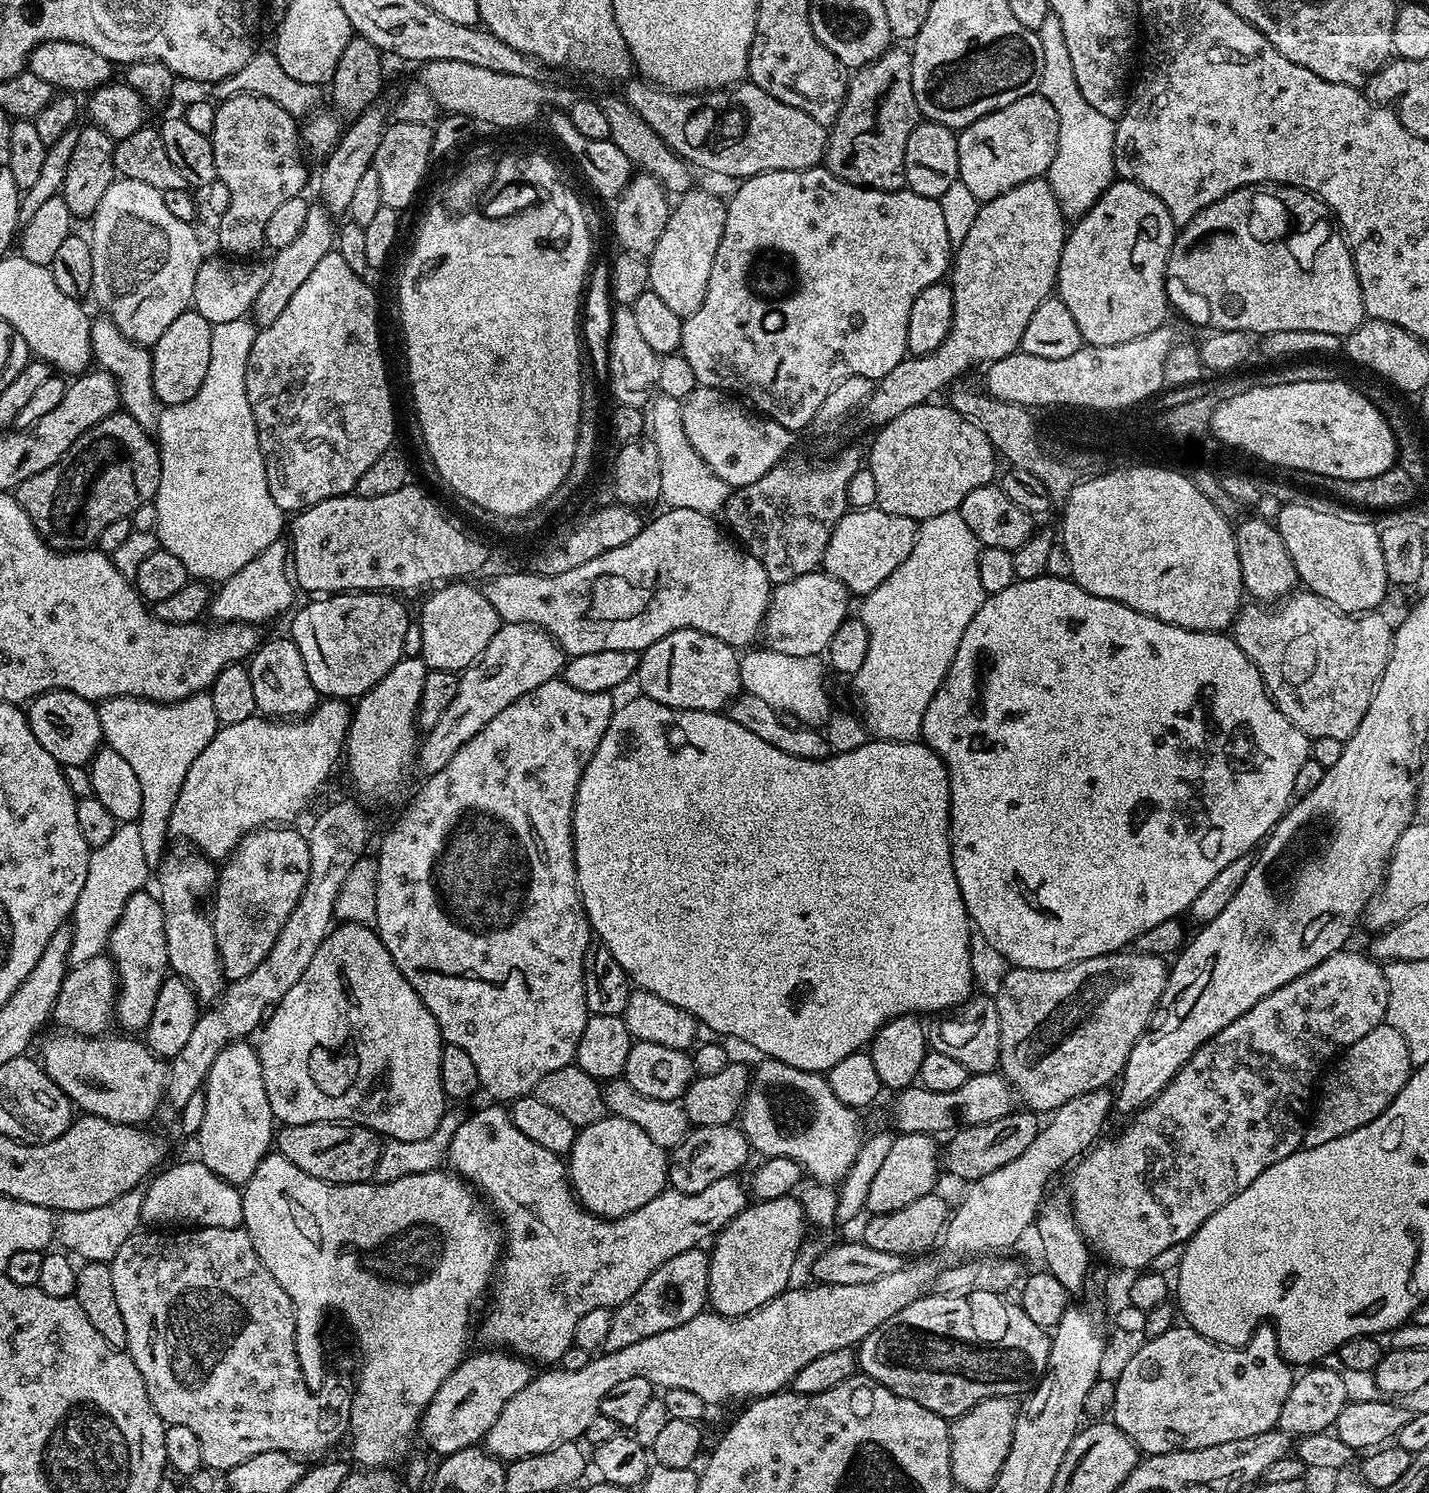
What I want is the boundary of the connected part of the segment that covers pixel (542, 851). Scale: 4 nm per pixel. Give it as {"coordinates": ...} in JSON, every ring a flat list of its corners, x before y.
{"coordinates":[[557,678,550,682,542,682,542,686,538,686,538,690,530,690,530,694,522,694,522,698,518,698,518,702,510,702,510,706,506,706,506,710,502,710,502,714,497,714,496,717,490,718,490,722,486,722,486,726,482,726,482,730,478,730,478,734,474,734,474,738,470,738,470,742,466,742,466,746,462,746,462,750,458,750,458,754,454,754,454,758,450,758,450,762,446,762,446,766,442,766,442,770,438,770,438,774,429,776,423,781,425,784,417,790,416,797,405,806,404,813,393,822,392,829,381,838,380,853,375,853,374,856,376,869,378,870,378,894,376,895,376,922,374,931,380,935,380,941,386,946,386,950,390,950,390,958,394,958,394,962,398,966,398,970,402,970,406,982,410,982,410,986,414,986,418,998,422,998,426,1010,430,1010,430,1014,434,1014,434,1022,438,1022,443,1043,462,1046,462,1050,466,1050,466,1054,470,1054,470,1058,478,1070,481,1089,485,1093,488,1091,496,1099,493,1101,496,1102,511,1102,517,1100,519,1096,535,1093,538,1082,543,1076,550,1074,550,1070,562,1070,562,1066,573,1063,576,1058,576,1051,578,1050,578,1042,582,1038,582,1030,586,1030,586,1022,590,1013,586,1006,584,959,586,958,586,950,593,939,594,933,588,926,588,916,584,913,584,903,580,897,578,882,576,881,574,842,572,841,572,815,574,814,574,802,578,794,578,782,582,782,582,774,586,770,590,758,594,758,594,750,598,750,598,742,602,742,602,734,606,734,606,726,610,726,610,718,614,711,612,698,614,698,612,692,586,694,582,690,574,690,574,686,570,686,562,678]]}

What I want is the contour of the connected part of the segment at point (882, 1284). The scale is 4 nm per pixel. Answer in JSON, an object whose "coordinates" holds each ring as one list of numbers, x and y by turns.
{"coordinates":[[916,1258,904,1267,894,1270,894,1274,882,1274,882,1278,877,1278,875,1282,858,1282,858,1286,842,1286,841,1284,822,1284,819,1282,813,1283,813,1288,796,1288,797,1286,789,1287,787,1292,778,1294,770,1302,766,1302,766,1306,762,1306,758,1310,748,1312,745,1316,731,1317,720,1316,711,1310,700,1312,694,1318,690,1318,690,1322,682,1322,682,1326,674,1326,674,1330,662,1330,662,1334,650,1334,650,1338,642,1338,642,1342,634,1342,634,1346,622,1346,622,1350,614,1350,613,1352,601,1351,599,1354,593,1355,590,1362,586,1362,586,1366,582,1366,582,1370,562,1370,559,1366,553,1367,551,1370,544,1370,541,1374,533,1375,533,1378,525,1388,520,1390,518,1394,514,1394,514,1398,510,1398,510,1402,506,1402,506,1406,502,1406,502,1414,498,1414,498,1418,494,1421,494,1426,490,1426,490,1430,484,1435,482,1444,483,1447,497,1460,501,1462,511,1462,518,1458,526,1458,530,1454,542,1454,546,1450,550,1450,554,1446,562,1446,579,1441,585,1435,588,1427,592,1424,592,1419,600,1414,600,1403,602,1398,606,1398,606,1394,613,1386,619,1386,621,1382,634,1378,646,1378,646,1382,650,1382,657,1389,667,1390,677,1388,678,1390,690,1390,690,1394,698,1394,698,1398,702,1398,705,1405,720,1404,723,1400,744,1400,743,1402,751,1401,753,1398,762,1396,773,1396,774,1393,787,1389,791,1385,793,1378,798,1374,798,1370,802,1370,802,1366,807,1366,809,1362,814,1362,814,1358,818,1358,821,1354,830,1354,830,1350,842,1350,843,1348,855,1349,860,1341,866,1338,866,1334,874,1334,874,1330,878,1330,878,1326,882,1326,882,1322,886,1322,886,1318,894,1318,894,1314,898,1314,898,1310,906,1310,906,1306,910,1306,910,1302,914,1302,919,1296,925,1295,929,1291,930,1285,935,1281,942,1269,941,1262,936,1260,924,1260,928,1258]]}

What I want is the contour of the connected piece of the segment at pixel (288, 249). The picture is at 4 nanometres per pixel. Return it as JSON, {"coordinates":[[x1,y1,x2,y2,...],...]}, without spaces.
{"coordinates":[[323,206,309,207,306,214,306,222,302,225,302,231,298,233,298,238,290,242,290,246,282,246,271,253,272,265,266,268,266,275,257,297,254,298,250,311,251,319,254,321,257,329,270,326,278,314,282,314,286,302,290,302,290,297,302,286,307,275,318,266,318,262,326,256,328,252,333,251,334,241,337,237,337,229,332,226,334,217,327,208]]}

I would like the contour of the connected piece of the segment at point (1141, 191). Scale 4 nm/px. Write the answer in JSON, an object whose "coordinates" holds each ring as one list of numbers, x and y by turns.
{"coordinates":[[1113,179,1111,186,1102,193,1094,202,1094,206,1085,216,1079,217,1071,225,1070,231,1064,237,1064,249,1060,255,1060,265,1056,275,1055,291,1058,293,1058,299,1064,303,1066,310,1070,310,1074,322,1078,322,1078,330,1082,334,1084,344,1093,344,1094,346,1118,346,1122,342,1130,342,1130,338,1142,338,1142,334,1150,334,1154,330,1165,327,1164,320,1170,313,1168,303,1169,285,1166,283,1168,275,1168,255,1172,253,1172,243,1176,241,1178,235,1178,225,1170,218,1166,206,1150,190,1146,190,1135,180]]}

